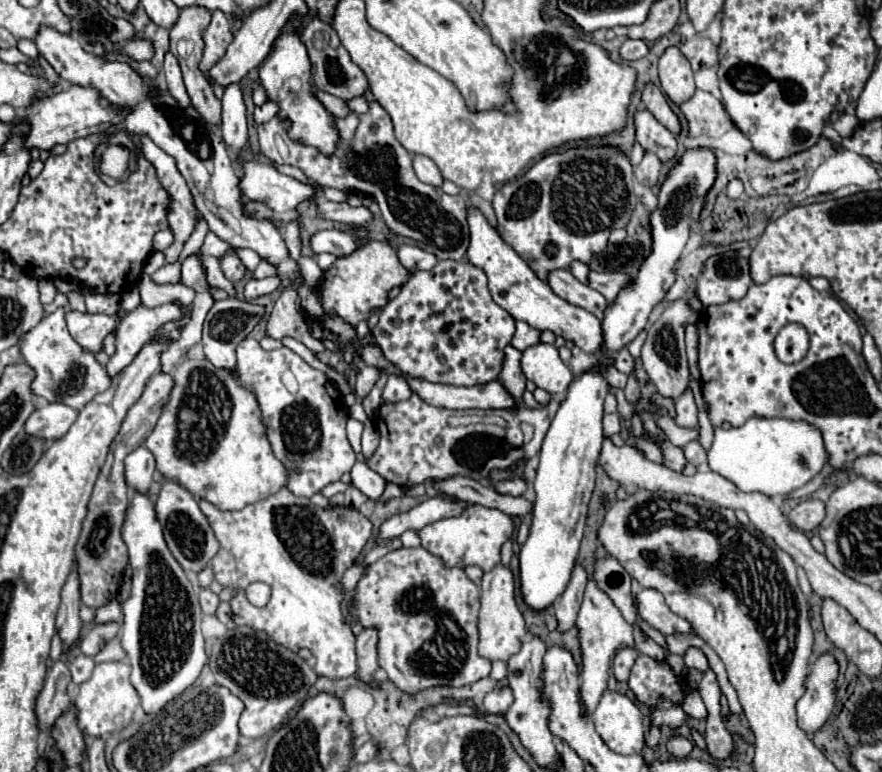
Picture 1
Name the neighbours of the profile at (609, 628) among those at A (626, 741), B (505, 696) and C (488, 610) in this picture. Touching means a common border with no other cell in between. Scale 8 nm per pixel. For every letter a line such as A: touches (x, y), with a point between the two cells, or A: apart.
A: touches (599, 703)
B: apart
C: apart

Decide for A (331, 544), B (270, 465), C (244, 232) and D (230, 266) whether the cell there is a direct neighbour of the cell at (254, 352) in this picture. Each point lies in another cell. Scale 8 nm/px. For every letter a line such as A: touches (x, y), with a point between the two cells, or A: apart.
A: touches (296, 494)
B: touches (265, 426)
C: apart
D: apart

